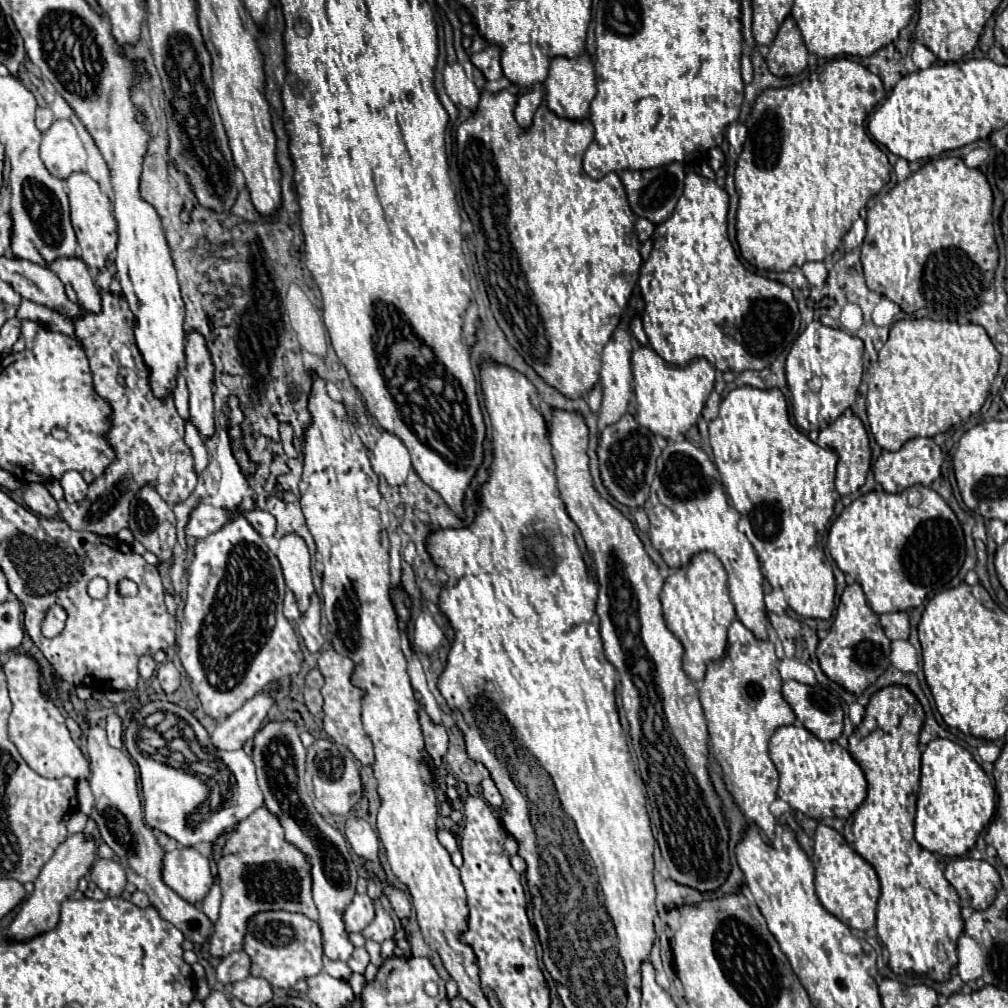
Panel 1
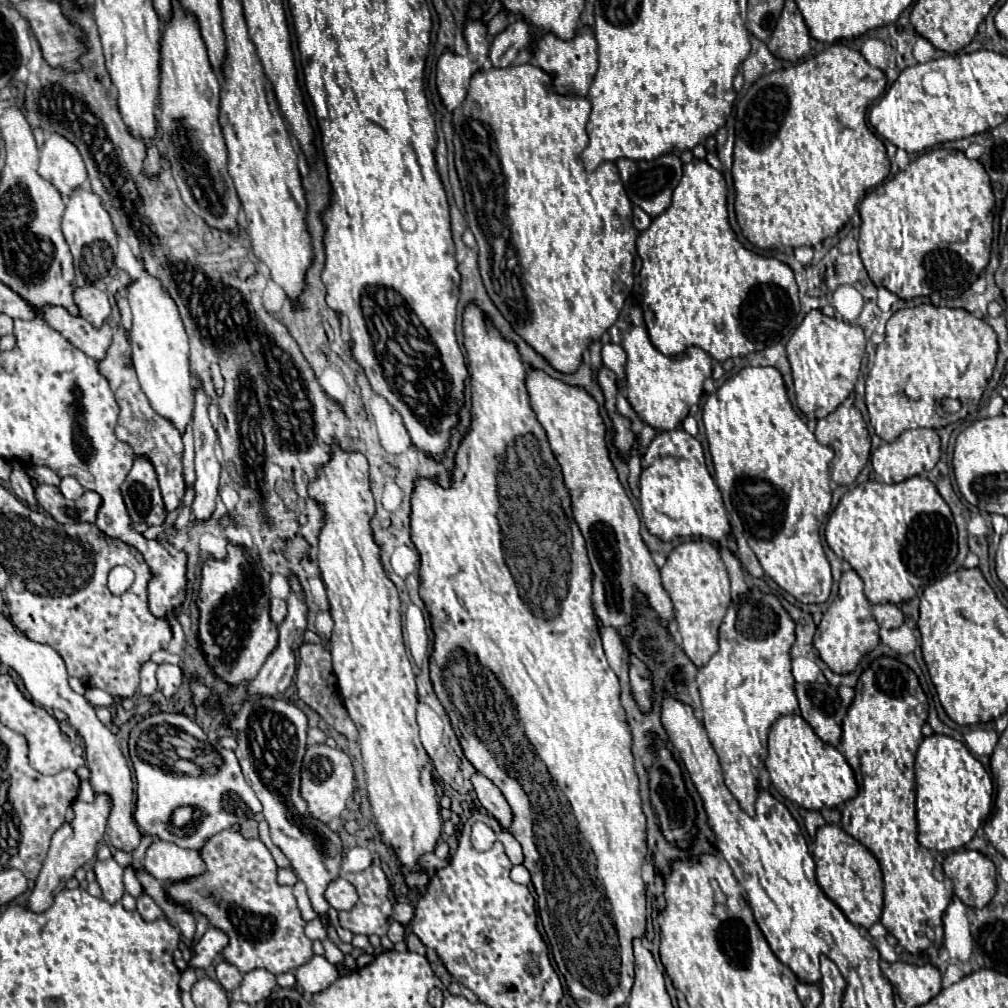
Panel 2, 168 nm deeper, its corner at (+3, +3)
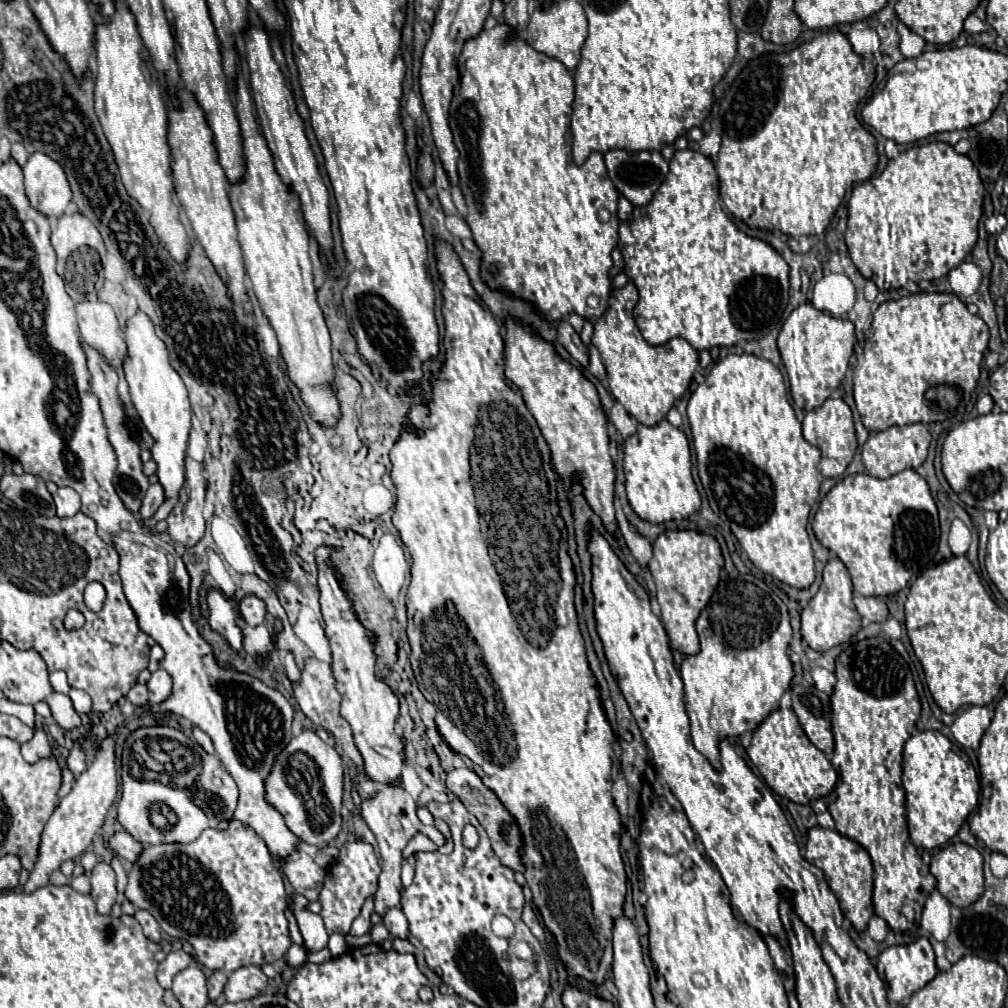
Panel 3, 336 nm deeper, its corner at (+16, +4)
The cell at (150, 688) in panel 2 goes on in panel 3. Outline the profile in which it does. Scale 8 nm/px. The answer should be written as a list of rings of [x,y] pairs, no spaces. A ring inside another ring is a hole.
[[[136,683],[130,691],[128,691],[128,701],[132,703],[132,705],[136,705],[136,707],[144,707],[144,705],[148,705],[148,689],[146,689],[146,685],[140,685],[140,683]]]

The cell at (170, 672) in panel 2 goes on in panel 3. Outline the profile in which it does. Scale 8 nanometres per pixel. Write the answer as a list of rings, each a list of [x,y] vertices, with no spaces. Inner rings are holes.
[[[162,667],[156,669],[148,681],[148,691],[150,691],[148,695],[150,705],[164,701],[172,691],[172,677],[168,675],[168,671],[164,671]]]

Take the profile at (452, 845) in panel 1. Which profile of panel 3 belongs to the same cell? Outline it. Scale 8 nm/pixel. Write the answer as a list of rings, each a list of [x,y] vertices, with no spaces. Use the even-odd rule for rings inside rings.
[[[410,855],[410,857],[406,857],[402,861],[402,885],[404,887],[408,887],[412,883],[412,879],[414,879],[414,863],[416,863],[414,855]]]

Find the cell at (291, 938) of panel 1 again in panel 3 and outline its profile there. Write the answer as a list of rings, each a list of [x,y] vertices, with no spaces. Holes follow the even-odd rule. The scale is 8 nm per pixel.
[[[230,821],[230,827],[226,831],[218,831],[218,829],[206,829],[196,841],[188,843],[188,845],[180,845],[180,843],[164,843],[164,845],[152,845],[148,849],[142,851],[140,859],[132,865],[132,871],[128,873],[128,887],[126,887],[126,899],[132,901],[134,907],[138,909],[146,909],[150,911],[156,921],[160,923],[162,931],[166,931],[170,937],[176,937],[176,939],[186,939],[192,943],[192,947],[196,949],[196,957],[198,961],[216,971],[226,971],[226,973],[232,973],[236,971],[238,967],[244,967],[244,965],[256,965],[256,967],[264,967],[268,963],[274,963],[278,959],[282,959],[288,951],[288,947],[292,945],[290,941],[290,933],[288,933],[288,919],[284,915],[288,903],[286,903],[286,889],[284,889],[284,879],[280,875],[280,871],[274,869],[272,865],[272,857],[268,853],[268,847],[266,843],[256,835],[254,829],[246,829],[240,821]]]

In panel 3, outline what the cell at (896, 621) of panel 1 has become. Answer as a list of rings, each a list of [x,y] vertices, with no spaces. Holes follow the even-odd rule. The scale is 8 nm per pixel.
[[[856,595],[854,605],[856,605],[858,613],[872,623],[884,623],[888,619],[888,607],[886,607],[886,601],[882,597]]]

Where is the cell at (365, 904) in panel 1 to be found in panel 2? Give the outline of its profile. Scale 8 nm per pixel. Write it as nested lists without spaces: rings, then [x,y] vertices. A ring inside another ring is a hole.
[[[335,878],[329,882],[325,890],[325,900],[335,908],[335,910],[349,910],[353,904],[357,904],[357,892],[353,892],[353,884],[349,884],[345,878]]]

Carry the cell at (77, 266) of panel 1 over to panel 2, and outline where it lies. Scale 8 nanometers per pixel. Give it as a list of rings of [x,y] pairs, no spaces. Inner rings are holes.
[[[79,286],[75,288],[75,304],[79,306],[81,316],[93,324],[93,328],[101,328],[111,322],[111,304],[105,292],[95,286]]]

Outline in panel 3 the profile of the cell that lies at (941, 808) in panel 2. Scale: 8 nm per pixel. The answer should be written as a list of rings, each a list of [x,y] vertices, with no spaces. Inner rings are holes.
[[[920,731],[904,745],[902,783],[906,789],[906,817],[910,841],[918,849],[934,849],[948,843],[966,817],[978,807],[980,781],[968,755],[940,731]]]

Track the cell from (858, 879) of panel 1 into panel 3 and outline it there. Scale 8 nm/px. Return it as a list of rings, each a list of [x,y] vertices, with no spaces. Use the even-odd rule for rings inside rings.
[[[812,827],[808,831],[808,843],[806,843],[806,861],[822,869],[824,879],[830,887],[830,891],[836,895],[840,909],[844,917],[854,925],[856,931],[864,931],[868,925],[868,919],[874,915],[872,909],[872,861],[868,851],[858,845],[856,841],[840,835],[834,829],[822,829]]]

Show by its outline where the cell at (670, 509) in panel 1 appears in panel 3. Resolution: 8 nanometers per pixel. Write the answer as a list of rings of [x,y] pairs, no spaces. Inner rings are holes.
[[[666,419],[654,427],[638,425],[638,431],[626,439],[626,493],[634,513],[650,523],[682,521],[700,509],[700,493],[692,479],[690,447],[686,435]]]

